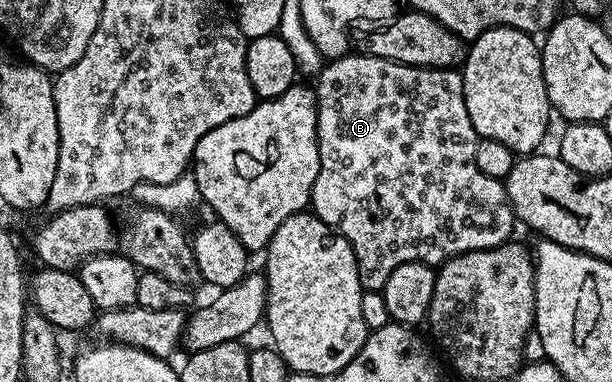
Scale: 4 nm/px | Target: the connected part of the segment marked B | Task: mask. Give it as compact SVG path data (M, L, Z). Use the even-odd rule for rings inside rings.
M346 54L340 56L338 60L329 60L325 67L321 69L320 76L315 80L315 91L317 93L317 145L319 146L319 174L315 178L315 186L313 187L313 195L311 197L311 211L313 215L318 216L323 222L327 222L327 226L331 226L334 232L343 234L343 238L347 238L347 242L351 242L353 253L357 259L357 269L359 270L359 282L362 289L367 292L380 292L385 287L387 278L391 278L391 270L395 270L395 266L403 266L407 262L421 261L422 264L430 266L440 266L449 259L450 256L458 256L464 252L474 252L475 250L487 250L494 248L500 244L506 243L510 239L509 236L513 232L513 224L515 225L515 217L513 207L509 205L507 198L507 190L502 181L491 178L487 174L483 174L483 170L479 170L479 166L475 162L475 150L477 149L478 134L475 126L471 126L471 114L467 114L467 102L463 94L463 78L461 72L452 68L425 68L419 65L404 65L403 62L388 61L387 58L375 56L362 56L360 54Z

